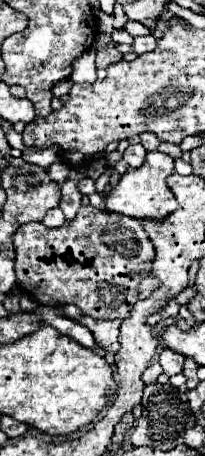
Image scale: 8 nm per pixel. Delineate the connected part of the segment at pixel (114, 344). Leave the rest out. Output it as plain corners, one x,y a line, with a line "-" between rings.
84,316
80,320
80,324
84,324
92,334
96,344
106,350
106,352
116,352
118,346
118,330
120,330
120,322
122,320
94,320
90,316

